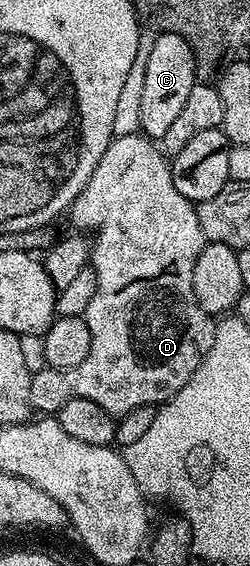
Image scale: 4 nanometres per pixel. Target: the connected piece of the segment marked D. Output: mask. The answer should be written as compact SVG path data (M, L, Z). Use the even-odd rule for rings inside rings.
M141 133L137 135L115 135L111 139L108 149L104 149L104 157L100 157L96 169L92 169L92 177L88 177L88 185L84 185L82 192L70 204L69 215L70 223L74 226L71 228L82 233L91 233L90 231L98 230L95 235L92 235L92 250L90 253L90 263L96 273L96 297L92 297L92 305L88 305L84 316L88 325L88 333L92 333L92 349L88 349L88 357L84 357L84 361L80 361L80 365L76 365L72 369L56 369L55 367L43 366L42 371L35 370L30 376L31 408L38 413L57 413L68 401L87 399L88 401L96 401L96 405L100 405L100 409L104 409L109 415L120 417L140 405L154 407L166 403L186 384L188 377L192 377L192 373L196 373L200 361L204 361L208 349L212 349L212 341L214 340L215 320L198 304L196 293L192 289L192 269L196 265L196 257L200 257L204 246L195 204L186 199L184 193L180 193L180 189L176 189L176 185L172 181L167 156L163 154L155 140L148 139Z

